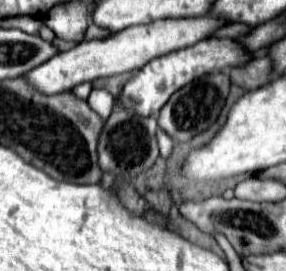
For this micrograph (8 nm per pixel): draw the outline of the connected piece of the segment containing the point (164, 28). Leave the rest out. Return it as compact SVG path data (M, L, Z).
M200 16L200 18L164 18L142 26L130 26L122 32L112 34L110 38L102 40L88 40L76 44L72 50L56 54L42 66L30 70L26 74L28 82L38 88L42 94L60 94L64 90L72 90L82 82L92 82L96 78L108 78L132 70L140 70L144 62L150 62L162 54L172 50L180 50L192 46L202 38L210 38L218 28L226 26L228 22L216 16Z

